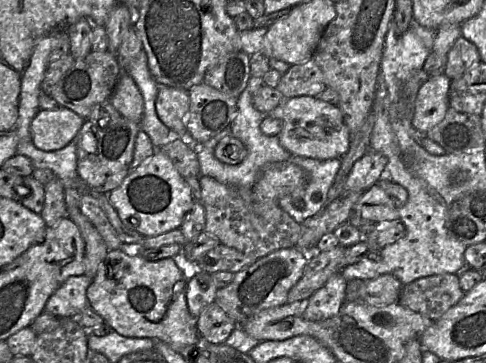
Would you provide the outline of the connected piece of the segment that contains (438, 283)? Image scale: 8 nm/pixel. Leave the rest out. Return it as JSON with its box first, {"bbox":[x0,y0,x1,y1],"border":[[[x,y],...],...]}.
{"bbox":[398,273,464,321],"border":[[[446,273],[423,277],[405,285],[398,303],[435,321],[464,295],[459,275]]]}

